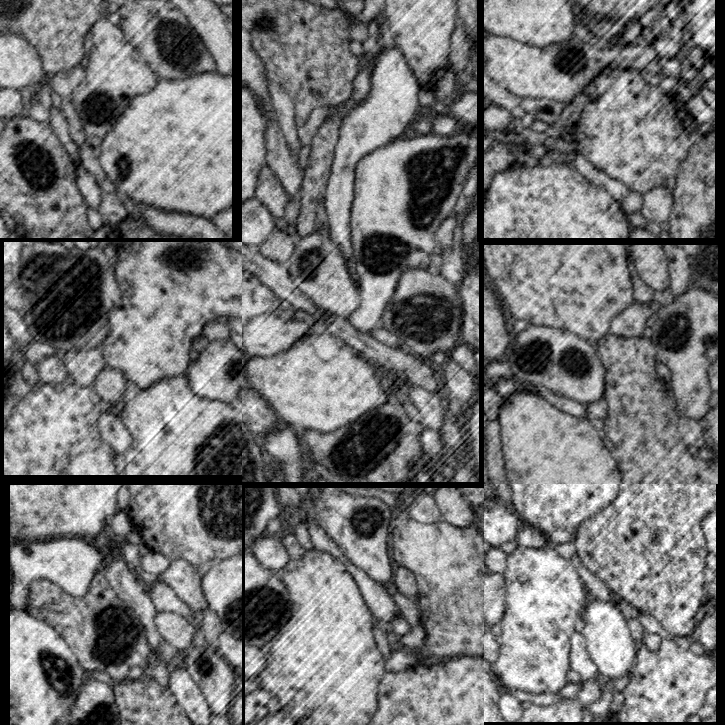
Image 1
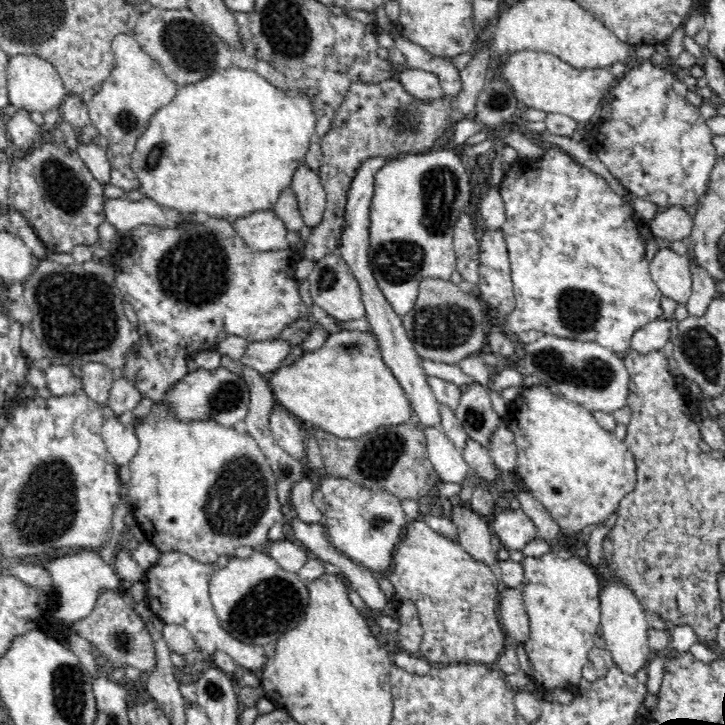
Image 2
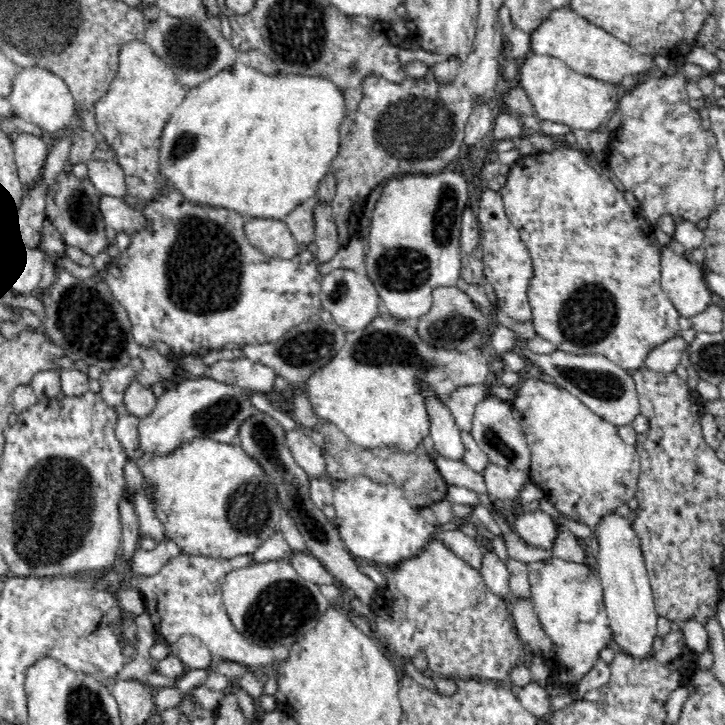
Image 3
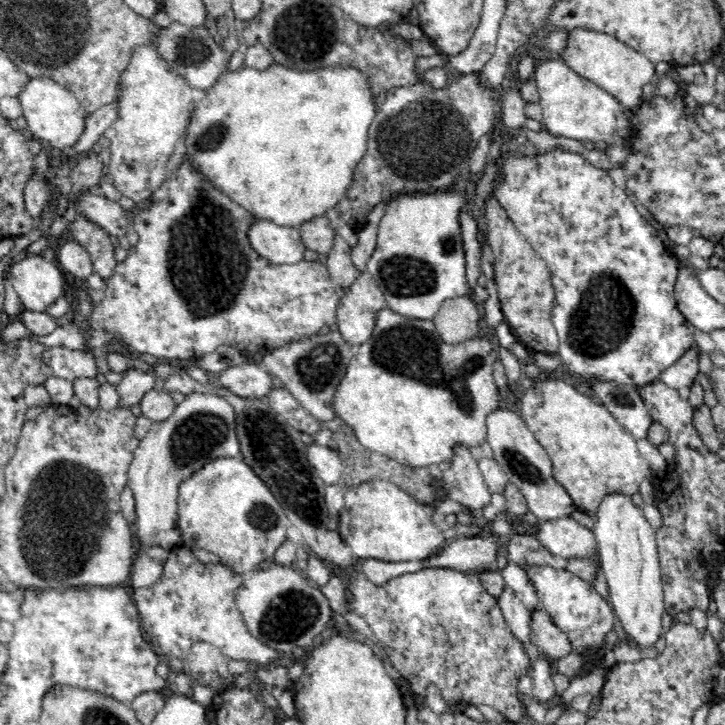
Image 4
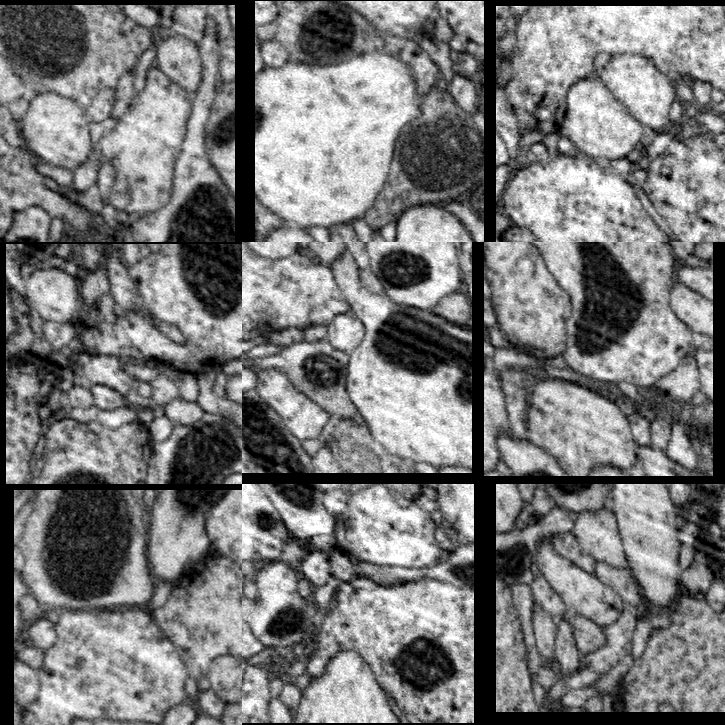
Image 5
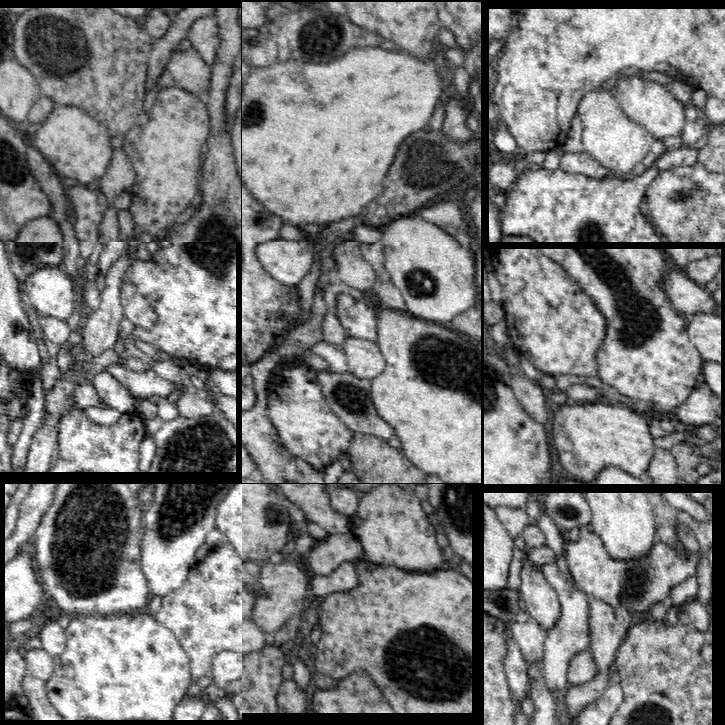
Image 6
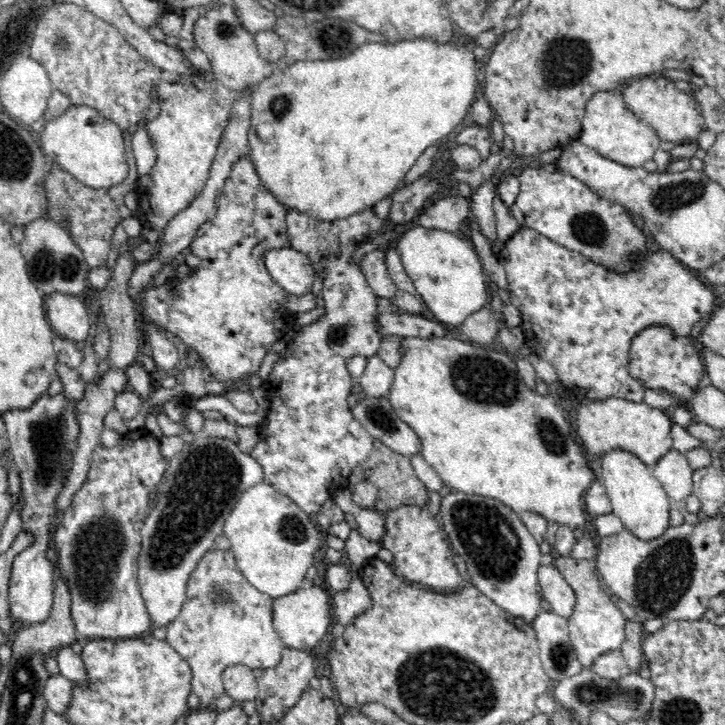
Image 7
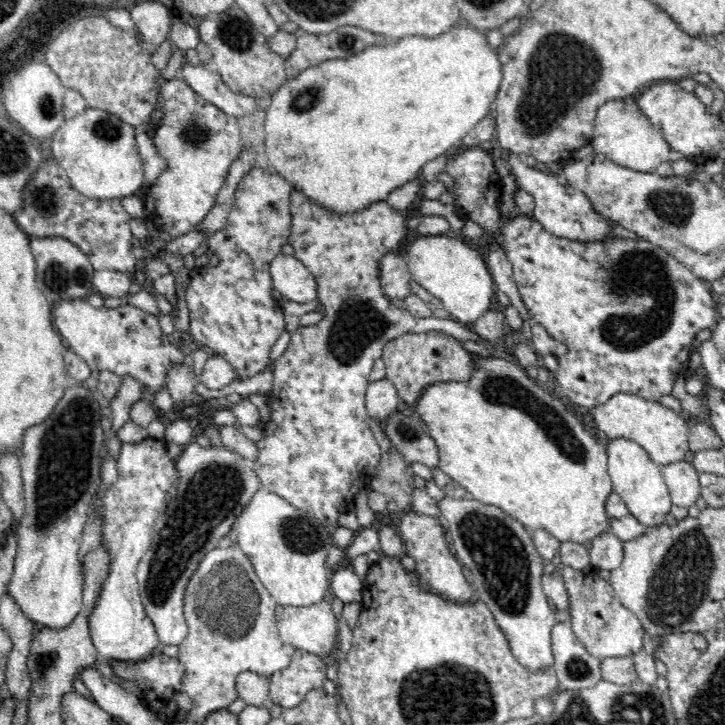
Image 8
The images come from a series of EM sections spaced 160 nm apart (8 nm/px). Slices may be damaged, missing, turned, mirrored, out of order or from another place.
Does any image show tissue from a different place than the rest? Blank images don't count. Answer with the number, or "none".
none

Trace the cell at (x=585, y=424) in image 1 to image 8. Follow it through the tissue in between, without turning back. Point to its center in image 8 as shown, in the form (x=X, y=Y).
(x=664, y=434)

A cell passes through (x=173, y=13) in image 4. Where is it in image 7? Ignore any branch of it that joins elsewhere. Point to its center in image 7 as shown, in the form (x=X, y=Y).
(x=235, y=60)

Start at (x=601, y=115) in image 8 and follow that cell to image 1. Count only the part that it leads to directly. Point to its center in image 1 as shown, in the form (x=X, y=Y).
(x=556, y=72)

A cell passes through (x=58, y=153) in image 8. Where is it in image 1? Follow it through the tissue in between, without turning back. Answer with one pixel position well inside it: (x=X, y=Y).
(x=14, y=63)

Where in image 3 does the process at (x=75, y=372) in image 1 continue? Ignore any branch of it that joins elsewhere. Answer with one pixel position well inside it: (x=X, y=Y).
(x=114, y=382)

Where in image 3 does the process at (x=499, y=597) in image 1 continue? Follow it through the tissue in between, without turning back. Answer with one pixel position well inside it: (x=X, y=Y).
(x=528, y=626)

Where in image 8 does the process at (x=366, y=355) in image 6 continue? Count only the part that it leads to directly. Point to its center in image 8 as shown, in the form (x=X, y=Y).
(x=383, y=401)

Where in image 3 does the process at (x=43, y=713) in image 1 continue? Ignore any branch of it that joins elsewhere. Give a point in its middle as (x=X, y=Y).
(x=73, y=720)

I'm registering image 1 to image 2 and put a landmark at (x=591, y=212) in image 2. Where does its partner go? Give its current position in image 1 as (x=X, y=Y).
(x=581, y=208)

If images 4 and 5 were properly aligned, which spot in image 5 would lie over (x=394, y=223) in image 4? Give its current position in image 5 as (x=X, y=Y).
(x=407, y=224)

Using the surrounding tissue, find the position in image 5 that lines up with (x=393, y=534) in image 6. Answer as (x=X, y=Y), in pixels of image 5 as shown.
(x=395, y=544)

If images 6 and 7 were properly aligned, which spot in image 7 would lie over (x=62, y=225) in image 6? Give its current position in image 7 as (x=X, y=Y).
(x=63, y=217)

